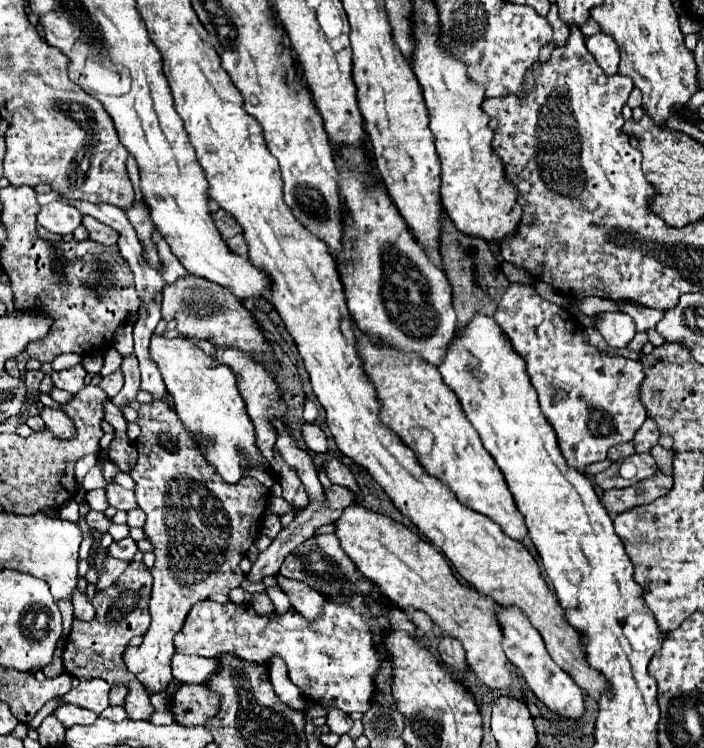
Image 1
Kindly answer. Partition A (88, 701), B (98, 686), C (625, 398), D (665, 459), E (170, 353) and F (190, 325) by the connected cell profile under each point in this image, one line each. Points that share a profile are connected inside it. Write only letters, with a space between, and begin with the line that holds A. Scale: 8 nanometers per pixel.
A B
C
D
E
F

